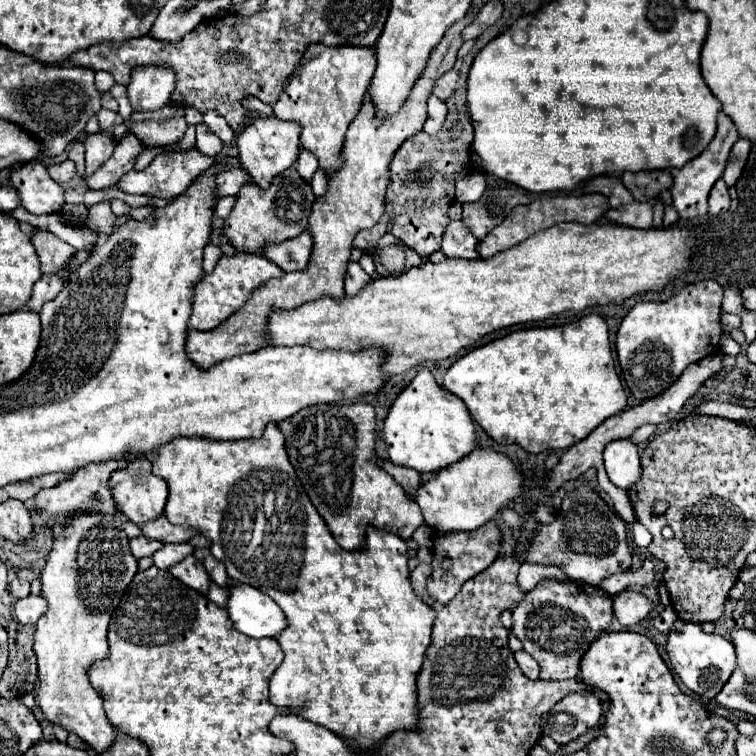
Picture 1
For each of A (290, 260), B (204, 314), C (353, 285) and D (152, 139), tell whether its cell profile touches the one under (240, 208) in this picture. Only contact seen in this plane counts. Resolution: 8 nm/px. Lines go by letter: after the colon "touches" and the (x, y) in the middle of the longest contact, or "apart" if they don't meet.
A: touches (283, 239)
B: touches (249, 252)
C: apart
D: apart

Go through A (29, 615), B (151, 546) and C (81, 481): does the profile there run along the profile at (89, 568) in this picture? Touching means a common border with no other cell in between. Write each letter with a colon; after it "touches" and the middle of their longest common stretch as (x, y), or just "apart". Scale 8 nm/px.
A: touches (46, 607)
B: touches (130, 551)
C: touches (89, 514)

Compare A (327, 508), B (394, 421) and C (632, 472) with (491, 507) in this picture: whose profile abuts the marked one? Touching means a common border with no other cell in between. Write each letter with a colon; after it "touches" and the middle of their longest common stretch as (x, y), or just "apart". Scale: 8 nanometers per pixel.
A: touches (419, 510)
B: touches (458, 460)
C: apart

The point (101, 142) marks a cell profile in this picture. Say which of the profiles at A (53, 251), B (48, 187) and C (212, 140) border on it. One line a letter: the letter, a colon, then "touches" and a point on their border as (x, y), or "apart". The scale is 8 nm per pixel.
A: apart
B: apart
C: apart

